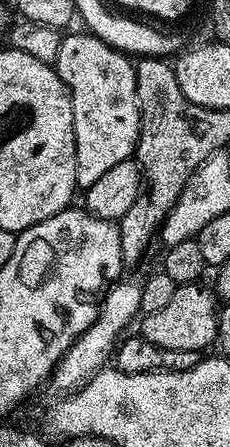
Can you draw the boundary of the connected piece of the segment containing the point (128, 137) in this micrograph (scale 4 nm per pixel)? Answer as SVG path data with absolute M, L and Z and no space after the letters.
M90 33L66 34L59 45L57 75L69 88L75 129L75 181L78 188L95 185L119 161L133 159L141 132L141 106L137 103L137 69L123 51Z

